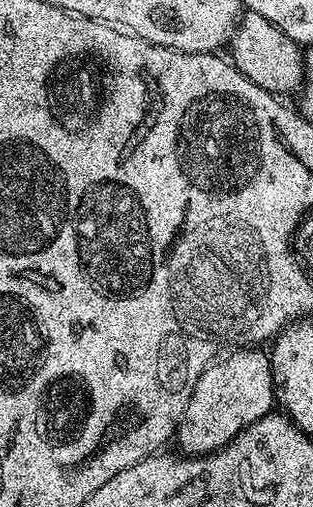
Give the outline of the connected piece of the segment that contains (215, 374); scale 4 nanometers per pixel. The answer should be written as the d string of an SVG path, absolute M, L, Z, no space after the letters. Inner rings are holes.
M233 350L231 353L225 354L219 361L213 361L204 370L202 377L198 377L198 385L194 385L194 393L186 405L184 417L180 420L174 436L175 442L180 442L179 450L181 452L188 455L201 455L220 451L238 432L273 410L276 403L276 392L272 385L272 360L265 352L263 355L260 351L263 350Z

